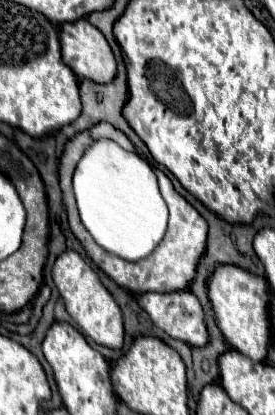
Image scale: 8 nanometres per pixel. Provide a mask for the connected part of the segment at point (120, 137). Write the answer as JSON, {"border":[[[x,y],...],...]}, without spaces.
{"border":[[[99,123],[99,125],[95,125],[95,139],[99,139],[99,137],[109,137],[109,139],[113,139],[113,141],[117,141],[121,147],[125,147],[125,149],[129,149],[129,151],[135,151],[135,145],[121,133],[121,131],[117,131],[113,125],[109,125],[109,123]]]}

